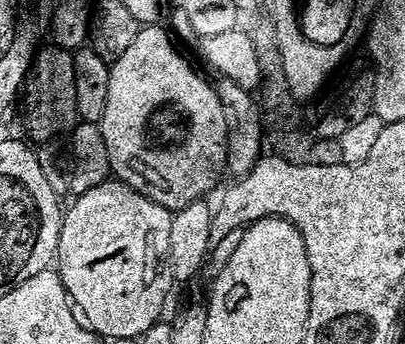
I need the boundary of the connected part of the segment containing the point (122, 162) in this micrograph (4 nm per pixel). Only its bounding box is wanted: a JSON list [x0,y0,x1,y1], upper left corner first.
[99,25,229,213]

